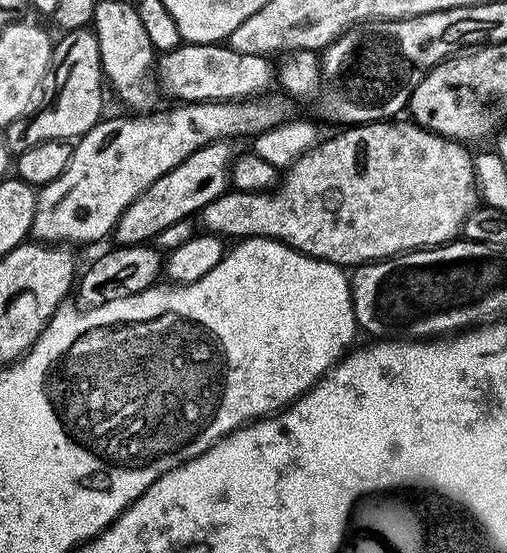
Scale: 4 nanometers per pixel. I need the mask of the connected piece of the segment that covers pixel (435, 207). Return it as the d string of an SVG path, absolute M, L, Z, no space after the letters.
M396 118L391 122L348 126L329 140L321 139L287 167L274 193L235 189L208 203L198 214L201 229L222 238L230 236L233 240L254 237L278 240L305 256L330 261L343 268L449 243L477 207L474 183L477 165L472 165L472 156L461 141L447 140L405 120Z

